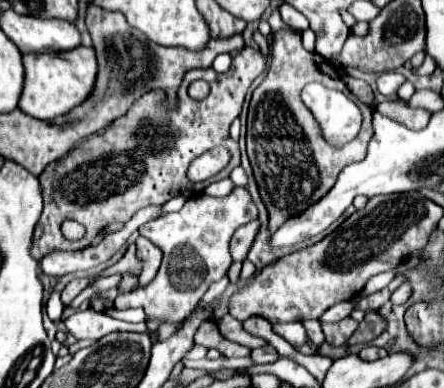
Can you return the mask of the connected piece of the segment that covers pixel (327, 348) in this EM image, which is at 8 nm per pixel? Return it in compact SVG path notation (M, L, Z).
M321 343L319 349L317 349L319 355L325 355L325 357L331 357L331 359L339 359L339 355L347 355L347 345L341 345L341 347L335 347L331 343Z

